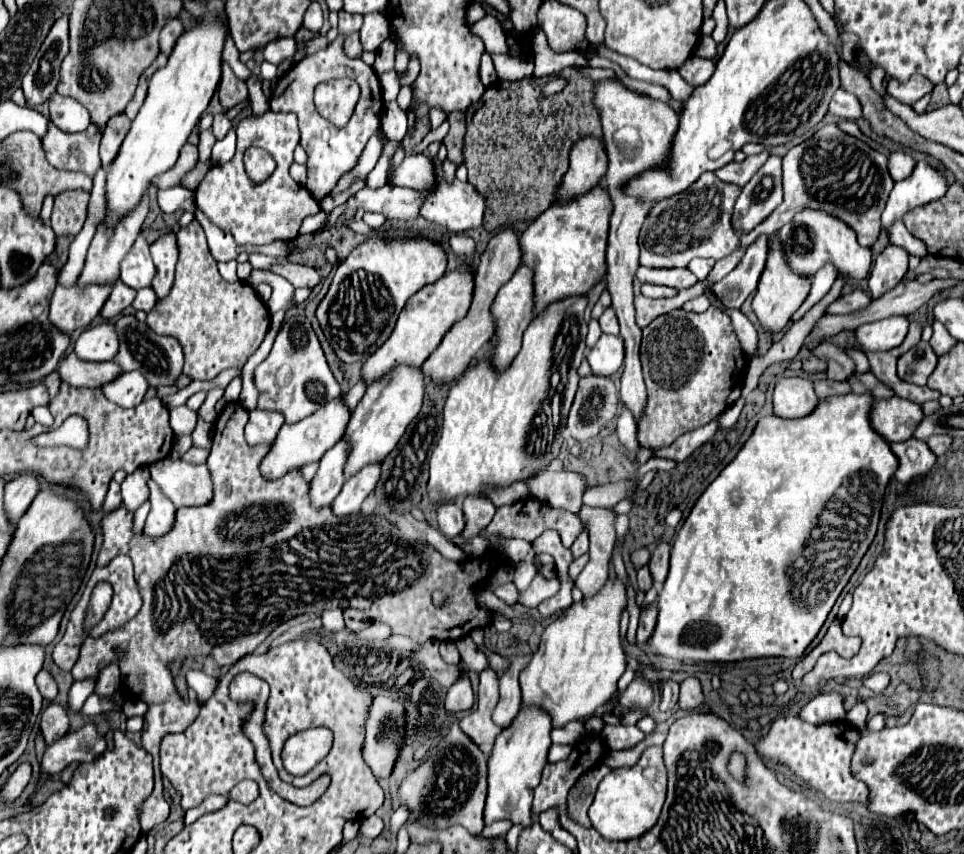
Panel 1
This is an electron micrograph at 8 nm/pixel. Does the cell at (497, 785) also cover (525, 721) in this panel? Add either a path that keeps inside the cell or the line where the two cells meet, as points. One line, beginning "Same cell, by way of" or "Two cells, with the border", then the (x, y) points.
Same cell, by way of (515, 753)

